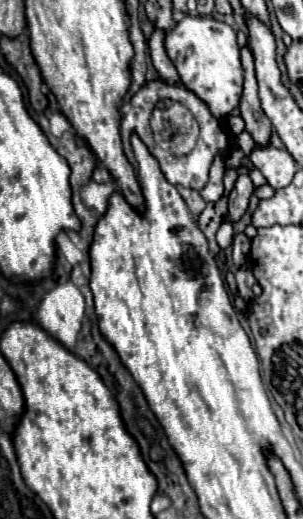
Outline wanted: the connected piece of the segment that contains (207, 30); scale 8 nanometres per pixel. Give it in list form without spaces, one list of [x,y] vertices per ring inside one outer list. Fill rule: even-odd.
[[[184,16],[166,34],[164,48],[168,52],[168,58],[176,66],[184,88],[194,92],[210,108],[212,116],[216,116],[218,120],[226,120],[228,112],[238,106],[244,82],[236,32],[228,24],[214,18]]]

